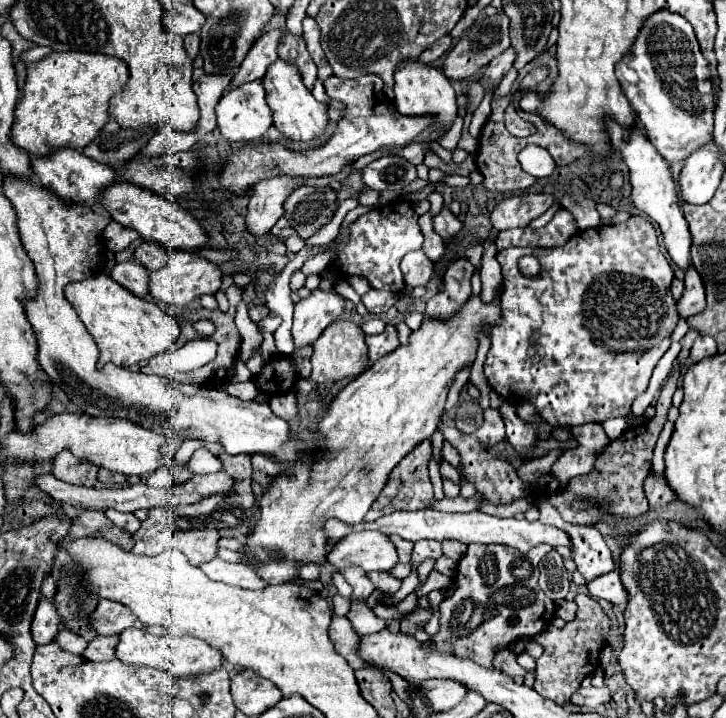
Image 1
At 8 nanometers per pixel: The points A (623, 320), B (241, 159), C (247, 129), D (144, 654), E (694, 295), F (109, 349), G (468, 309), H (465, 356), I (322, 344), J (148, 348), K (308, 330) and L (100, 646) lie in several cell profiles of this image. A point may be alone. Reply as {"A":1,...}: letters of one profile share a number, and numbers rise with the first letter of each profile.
{"A":1,"B":2,"C":3,"D":4,"E":5,"F":6,"G":7,"H":7,"I":8,"J":6,"K":9,"L":10}

